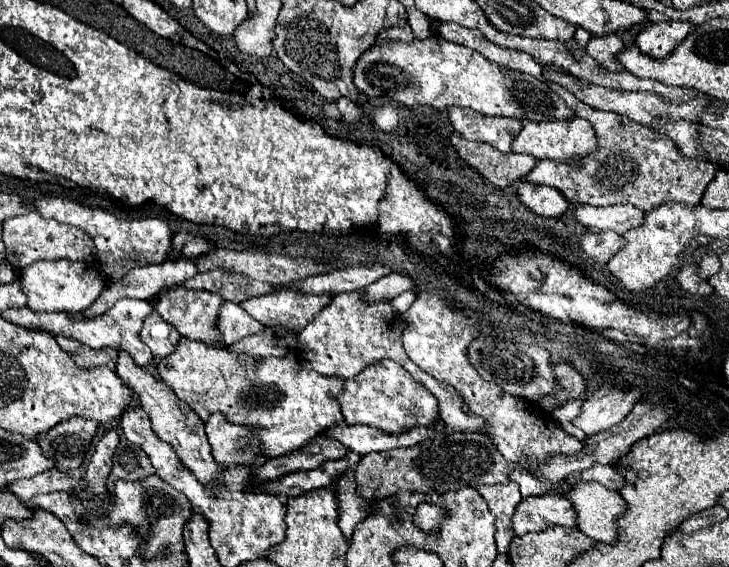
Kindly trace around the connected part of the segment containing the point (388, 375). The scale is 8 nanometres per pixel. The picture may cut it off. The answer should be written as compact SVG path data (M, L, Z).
M382 360L370 364L360 374L344 382L344 390L338 396L346 424L374 426L386 434L402 434L416 426L432 426L438 420L436 398L396 362Z

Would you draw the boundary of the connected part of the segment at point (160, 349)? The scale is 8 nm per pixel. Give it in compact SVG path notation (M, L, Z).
M158 312L146 316L144 328L140 332L140 340L146 346L150 346L154 358L166 358L170 352L174 352L178 338L180 338L178 330L172 324L164 322L162 316L158 316Z

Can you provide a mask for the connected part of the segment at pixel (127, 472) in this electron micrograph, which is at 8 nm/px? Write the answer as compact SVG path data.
M122 440L114 454L110 488L114 488L116 480L144 480L152 474L156 472L154 466L150 466L150 460L146 460L146 454L140 448L134 448L132 444L126 444L126 440Z

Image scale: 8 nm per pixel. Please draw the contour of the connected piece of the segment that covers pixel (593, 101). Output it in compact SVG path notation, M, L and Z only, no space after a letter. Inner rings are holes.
M544 70L544 76L550 80L550 82L556 82L564 88L568 88L578 100L582 100L584 104L592 106L592 108L598 108L598 110L610 110L610 112L616 112L616 114L624 114L628 116L630 120L638 122L638 124L644 124L644 126L652 126L652 122L656 118L666 118L666 120L692 120L692 122L698 122L698 116L700 112L708 106L708 98L702 96L702 98L696 98L688 104L680 104L680 106L674 106L674 104L666 104L664 98L660 98L658 94L650 94L650 92L618 92L618 90L608 90L608 88L600 88L596 84L588 84L584 80L578 80L570 74L560 74L560 72L550 72L550 70Z

